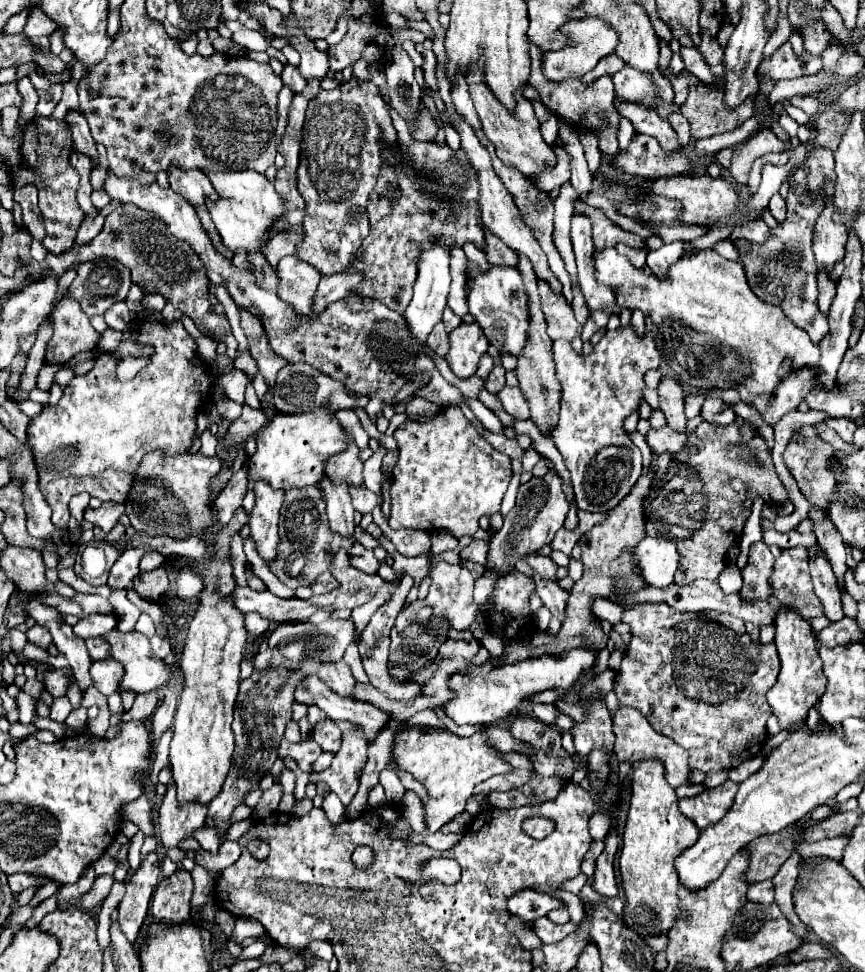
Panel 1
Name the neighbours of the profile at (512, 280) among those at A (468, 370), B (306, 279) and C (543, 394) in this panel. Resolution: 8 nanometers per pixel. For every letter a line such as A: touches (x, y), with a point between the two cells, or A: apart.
A: touches (482, 331)
B: apart
C: touches (528, 308)

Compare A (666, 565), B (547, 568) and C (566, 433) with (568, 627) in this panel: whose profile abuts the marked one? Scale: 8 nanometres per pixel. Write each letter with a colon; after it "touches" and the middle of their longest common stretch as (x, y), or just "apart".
A: touches (636, 562)
B: apart
C: touches (625, 495)

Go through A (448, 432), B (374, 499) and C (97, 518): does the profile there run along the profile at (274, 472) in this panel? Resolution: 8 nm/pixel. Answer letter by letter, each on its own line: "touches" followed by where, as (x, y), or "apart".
A: apart
B: apart
C: apart

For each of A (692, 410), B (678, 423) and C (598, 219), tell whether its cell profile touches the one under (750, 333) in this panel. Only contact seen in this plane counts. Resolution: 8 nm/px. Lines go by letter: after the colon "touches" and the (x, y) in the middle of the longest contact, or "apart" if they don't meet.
A: touches (697, 390)
B: touches (676, 379)
C: touches (605, 249)

